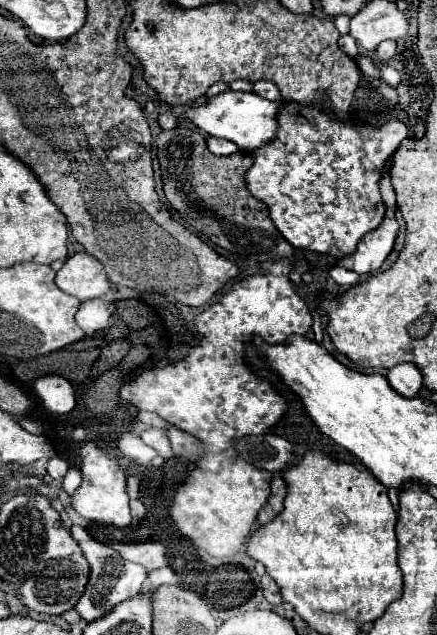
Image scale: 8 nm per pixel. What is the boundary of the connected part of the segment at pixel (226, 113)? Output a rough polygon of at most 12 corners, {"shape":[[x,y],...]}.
{"shape":[[225,91],[187,119],[255,151],[277,137],[279,103]]}

